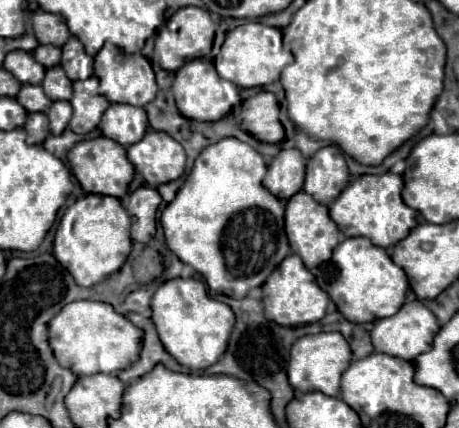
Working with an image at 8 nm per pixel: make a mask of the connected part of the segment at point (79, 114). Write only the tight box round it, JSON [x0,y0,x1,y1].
[70,77,110,133]

